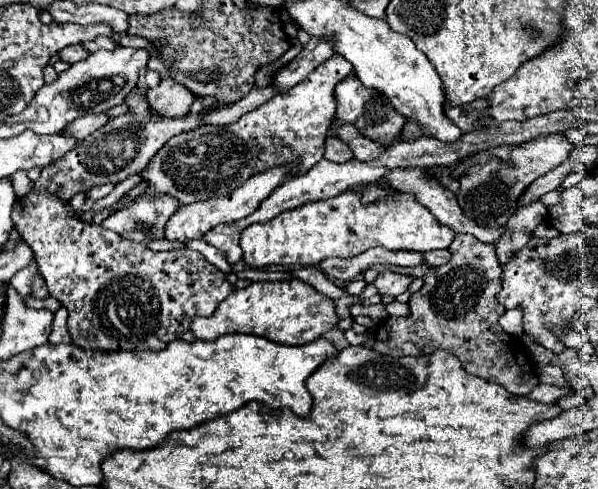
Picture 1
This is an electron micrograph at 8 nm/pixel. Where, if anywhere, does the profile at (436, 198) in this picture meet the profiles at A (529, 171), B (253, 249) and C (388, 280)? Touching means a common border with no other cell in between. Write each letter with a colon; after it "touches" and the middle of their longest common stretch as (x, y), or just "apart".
A: touches (473, 218)
B: touches (426, 208)
C: apart

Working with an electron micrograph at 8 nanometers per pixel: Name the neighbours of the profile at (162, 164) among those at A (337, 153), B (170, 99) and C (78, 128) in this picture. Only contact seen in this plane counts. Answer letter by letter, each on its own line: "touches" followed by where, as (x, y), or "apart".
A: touches (324, 144)
B: apart
C: apart

